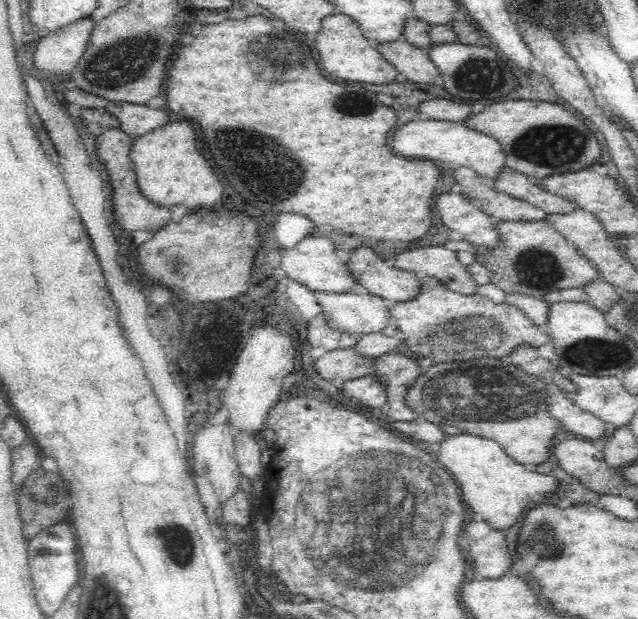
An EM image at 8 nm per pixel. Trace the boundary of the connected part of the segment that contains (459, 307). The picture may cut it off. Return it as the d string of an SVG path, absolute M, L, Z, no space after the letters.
M421 277L423 286L417 298L395 305L391 316L399 327L404 340L411 352L416 356L429 357L433 362L467 360L484 356L507 357L521 344L530 344L539 348L553 342L553 334L547 330L551 304L545 298L524 295L520 292L506 293L504 302L493 302L481 294L464 295L449 289L441 279L435 277Z

